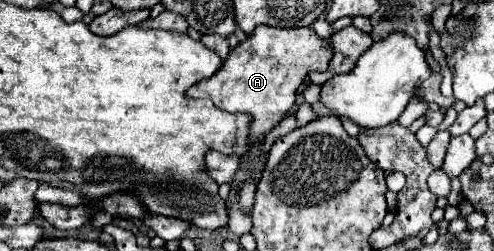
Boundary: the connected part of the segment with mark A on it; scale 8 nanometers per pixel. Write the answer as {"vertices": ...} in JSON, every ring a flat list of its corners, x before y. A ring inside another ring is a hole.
{"vertices":[[258,26,254,34,250,34,244,42,240,42,234,50,230,50,228,58,224,60,222,68,208,80,202,80,194,84,187,91,188,98,210,98,214,106,226,112,244,112,252,116,250,122,250,142,256,144,264,134,274,130,286,116,286,112,296,102,296,90,304,82,306,74,310,70,326,70,330,62,330,46,326,40,318,38,312,28,270,28,270,26]]}

